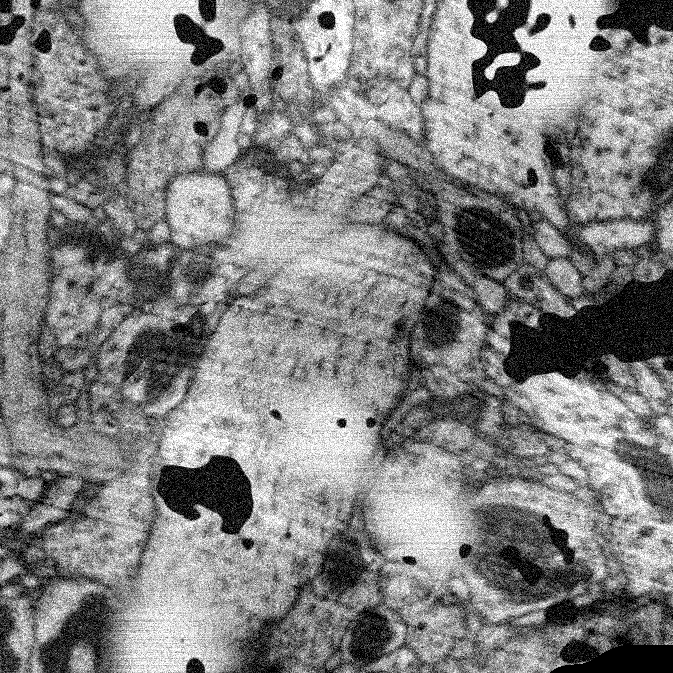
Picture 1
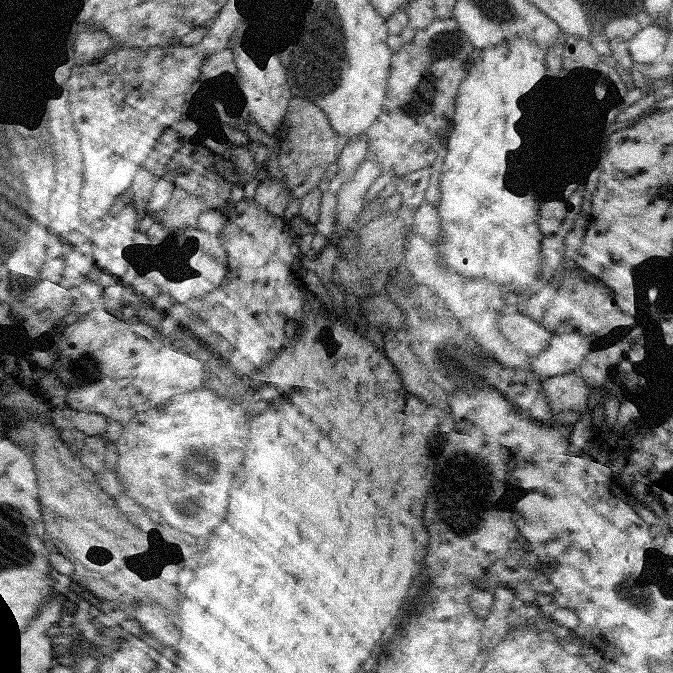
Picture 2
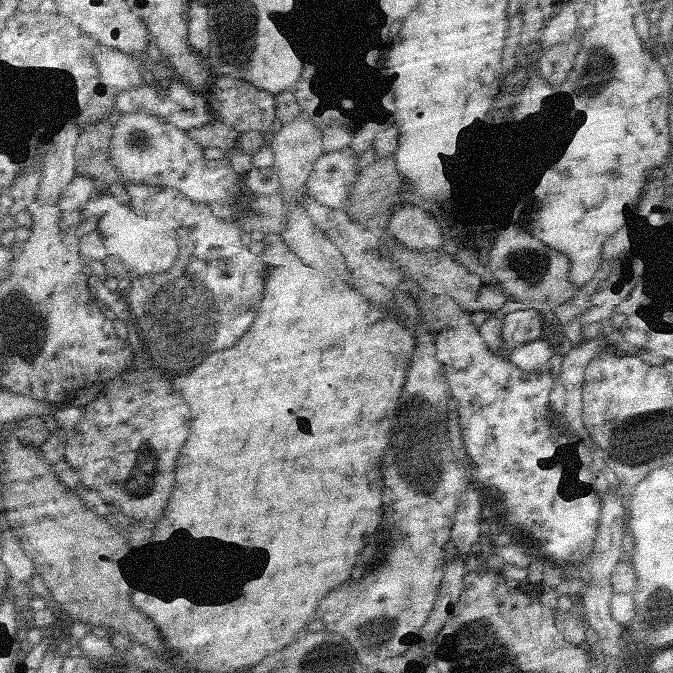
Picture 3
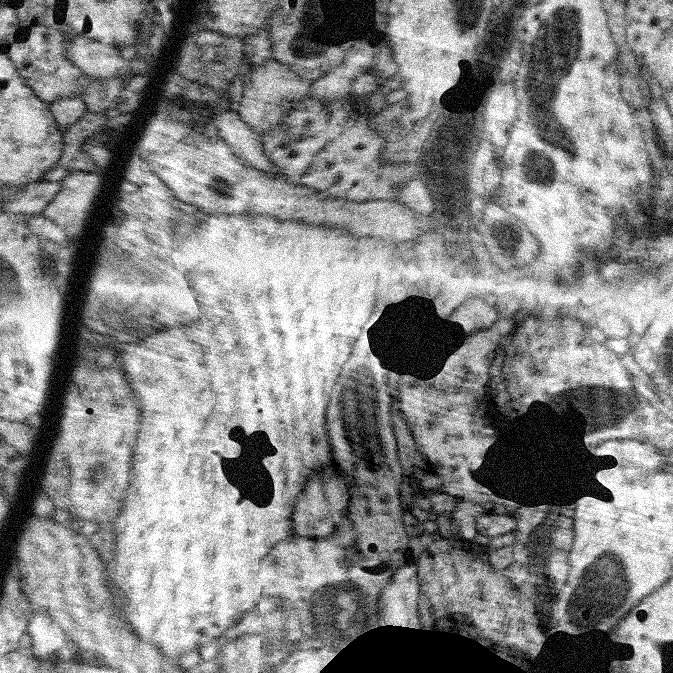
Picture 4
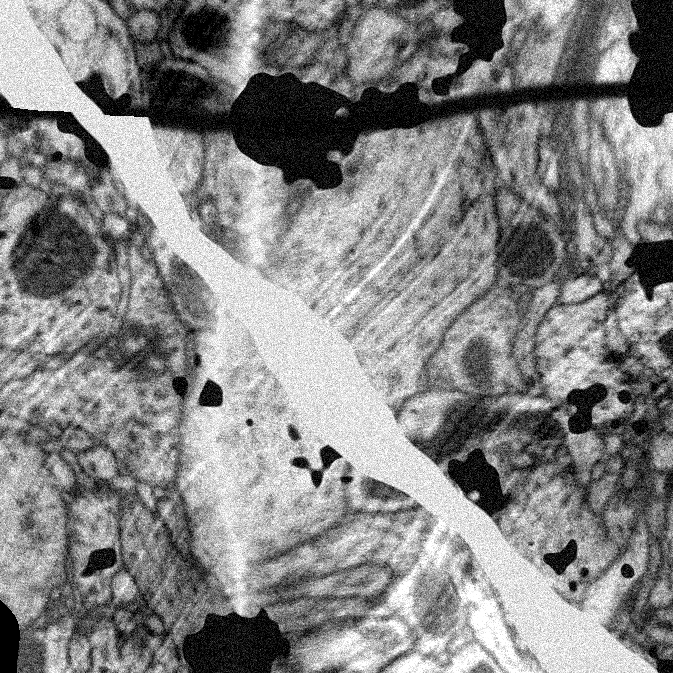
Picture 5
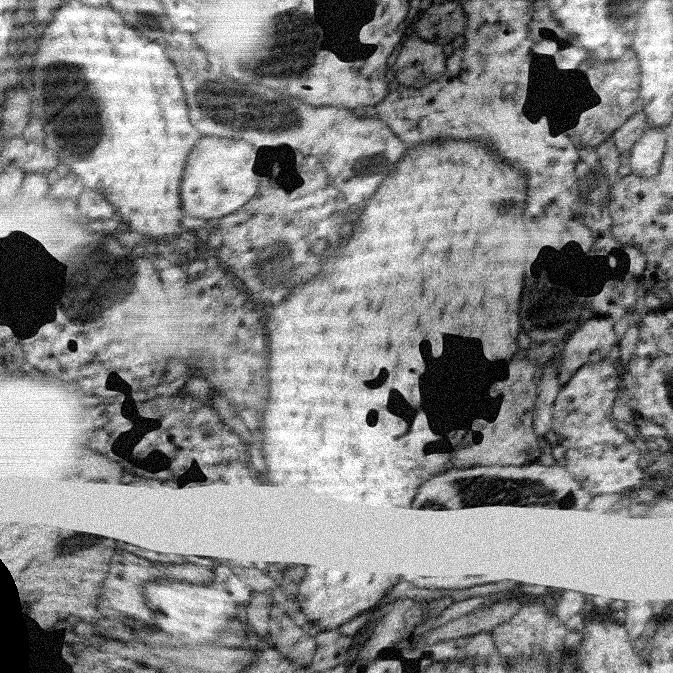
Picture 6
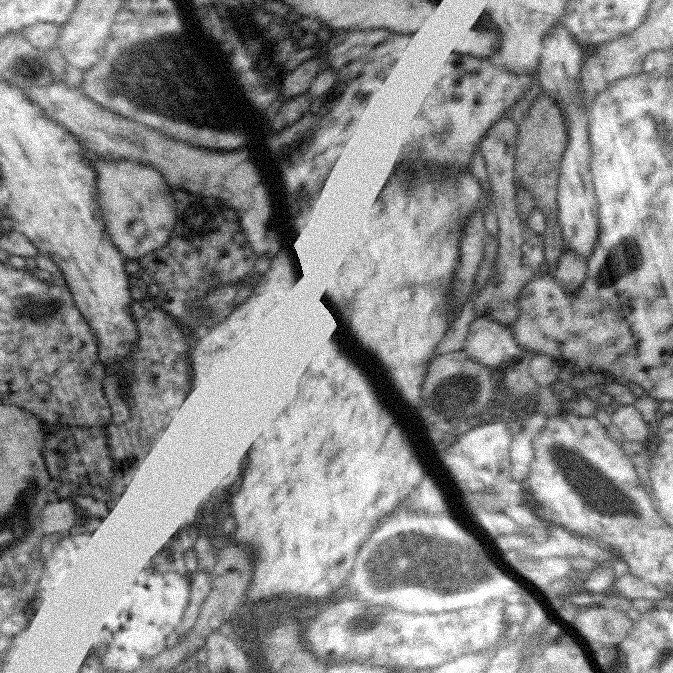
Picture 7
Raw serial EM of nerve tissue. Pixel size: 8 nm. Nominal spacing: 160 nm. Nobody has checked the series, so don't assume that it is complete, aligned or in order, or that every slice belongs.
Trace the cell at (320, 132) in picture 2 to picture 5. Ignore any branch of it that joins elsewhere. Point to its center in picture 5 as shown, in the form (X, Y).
(286, 45)

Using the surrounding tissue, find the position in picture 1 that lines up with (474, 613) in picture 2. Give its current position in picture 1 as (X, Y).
(448, 448)

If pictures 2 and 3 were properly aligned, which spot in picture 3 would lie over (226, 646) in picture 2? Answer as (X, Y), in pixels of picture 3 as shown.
(168, 622)

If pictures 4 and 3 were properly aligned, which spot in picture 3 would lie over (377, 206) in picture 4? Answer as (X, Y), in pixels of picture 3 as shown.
(402, 250)

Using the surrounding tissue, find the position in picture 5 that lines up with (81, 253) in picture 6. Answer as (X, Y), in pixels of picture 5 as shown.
(45, 226)

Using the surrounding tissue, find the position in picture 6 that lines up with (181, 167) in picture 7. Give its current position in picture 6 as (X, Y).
(277, 125)

